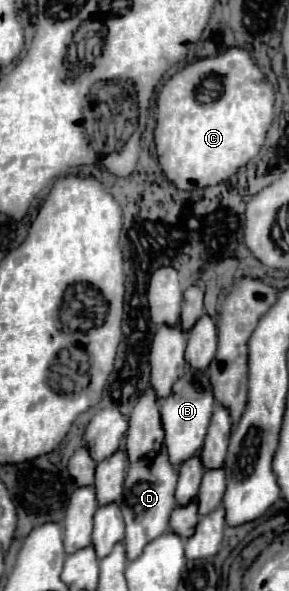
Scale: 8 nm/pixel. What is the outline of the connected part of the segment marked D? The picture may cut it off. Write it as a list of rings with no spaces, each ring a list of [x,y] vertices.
[[[164,452],[158,454],[154,460],[140,460],[136,464],[130,464],[124,482],[124,496],[120,502],[120,510],[126,522],[124,546],[128,562],[138,558],[148,542],[168,532],[168,520],[176,506],[174,500],[176,480],[178,480],[178,466],[172,466]]]

